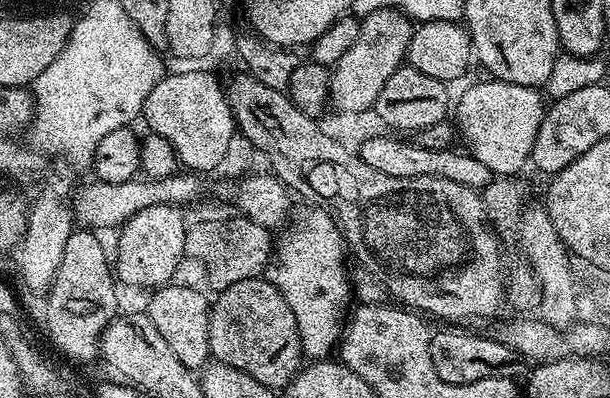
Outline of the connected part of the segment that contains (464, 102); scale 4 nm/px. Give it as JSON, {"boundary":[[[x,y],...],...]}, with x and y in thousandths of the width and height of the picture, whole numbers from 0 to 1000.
{"boundary":[[[813,198],[793,201],[759,226],[751,254],[748,246],[746,324],[754,352],[756,344],[762,352],[761,372],[785,399],[785,410],[805,420],[816,445],[838,445],[869,412],[877,339],[884,339],[884,309],[890,309],[897,254],[885,244],[880,224]]]}

